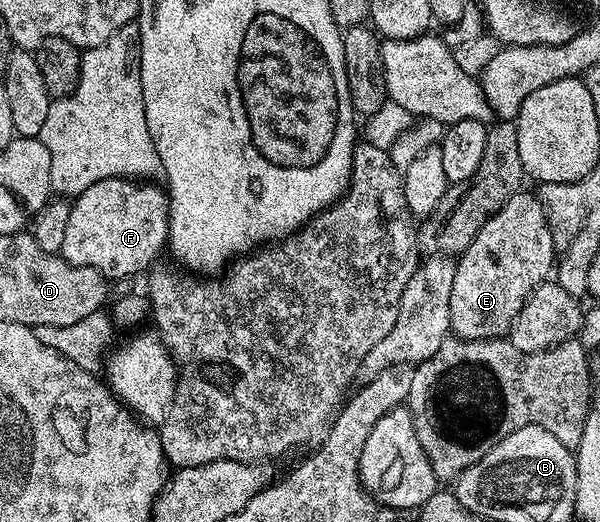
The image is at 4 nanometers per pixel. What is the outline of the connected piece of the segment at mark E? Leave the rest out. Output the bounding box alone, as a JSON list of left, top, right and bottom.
[450,191,557,341]

